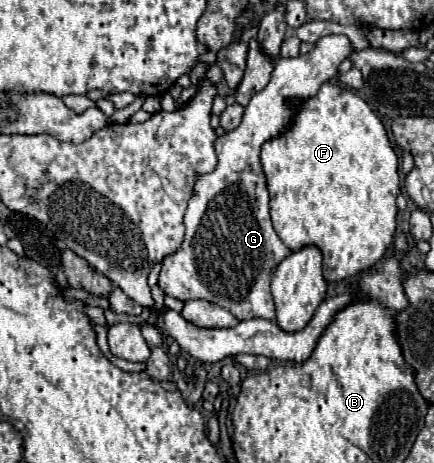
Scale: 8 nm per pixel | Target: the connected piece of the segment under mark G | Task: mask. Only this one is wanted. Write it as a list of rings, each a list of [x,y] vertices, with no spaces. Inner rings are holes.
[[[324,36],[316,42],[312,52],[298,58],[280,58],[280,62],[274,66],[272,80],[268,82],[268,86],[260,94],[256,94],[252,102],[246,106],[242,124],[216,140],[218,164],[210,174],[202,174],[196,178],[194,194],[188,202],[188,210],[184,216],[184,224],[186,224],[184,244],[178,252],[162,260],[158,286],[168,296],[174,296],[182,302],[192,300],[192,298],[208,300],[212,304],[226,308],[236,318],[274,318],[270,278],[276,266],[290,254],[290,248],[282,244],[282,240],[278,238],[270,222],[270,212],[268,212],[270,198],[266,190],[266,176],[260,166],[260,148],[264,142],[278,138],[290,128],[300,104],[316,96],[320,86],[330,82],[338,74],[338,64],[344,58],[348,58],[350,52],[352,52],[352,46],[346,36]]]

